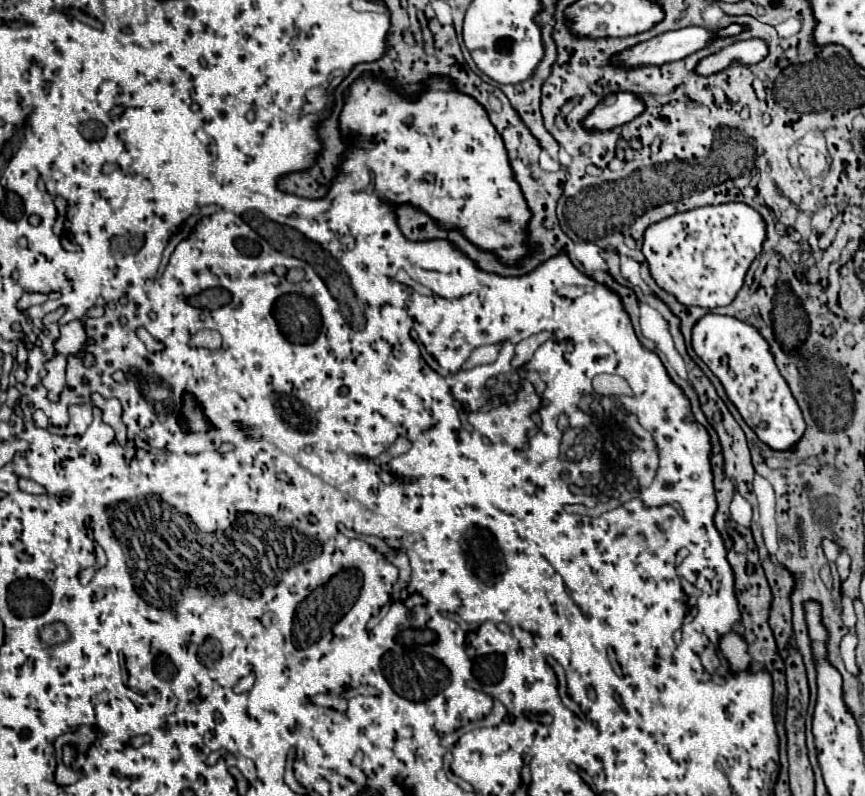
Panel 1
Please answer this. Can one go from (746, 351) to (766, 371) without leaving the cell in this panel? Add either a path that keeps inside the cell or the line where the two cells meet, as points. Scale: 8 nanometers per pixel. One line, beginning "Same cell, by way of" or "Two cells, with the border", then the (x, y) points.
Same cell, by way of (758, 359)

